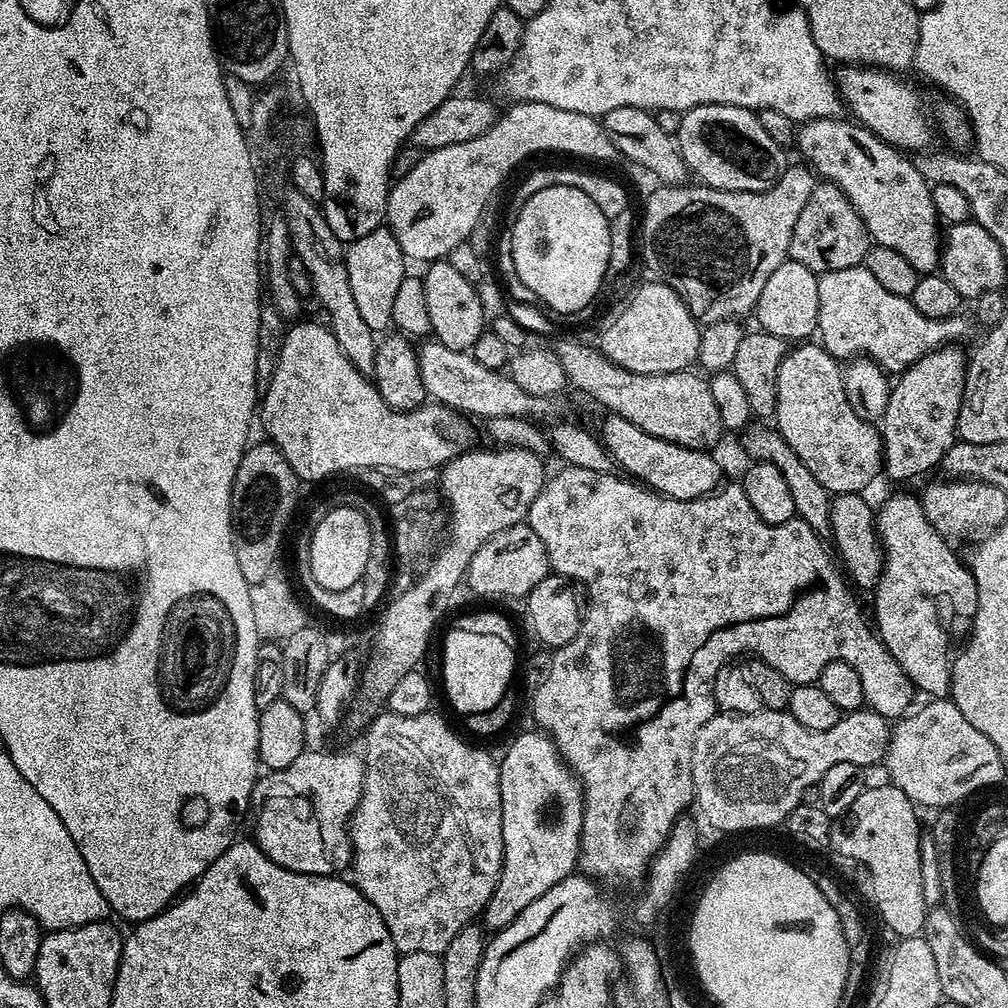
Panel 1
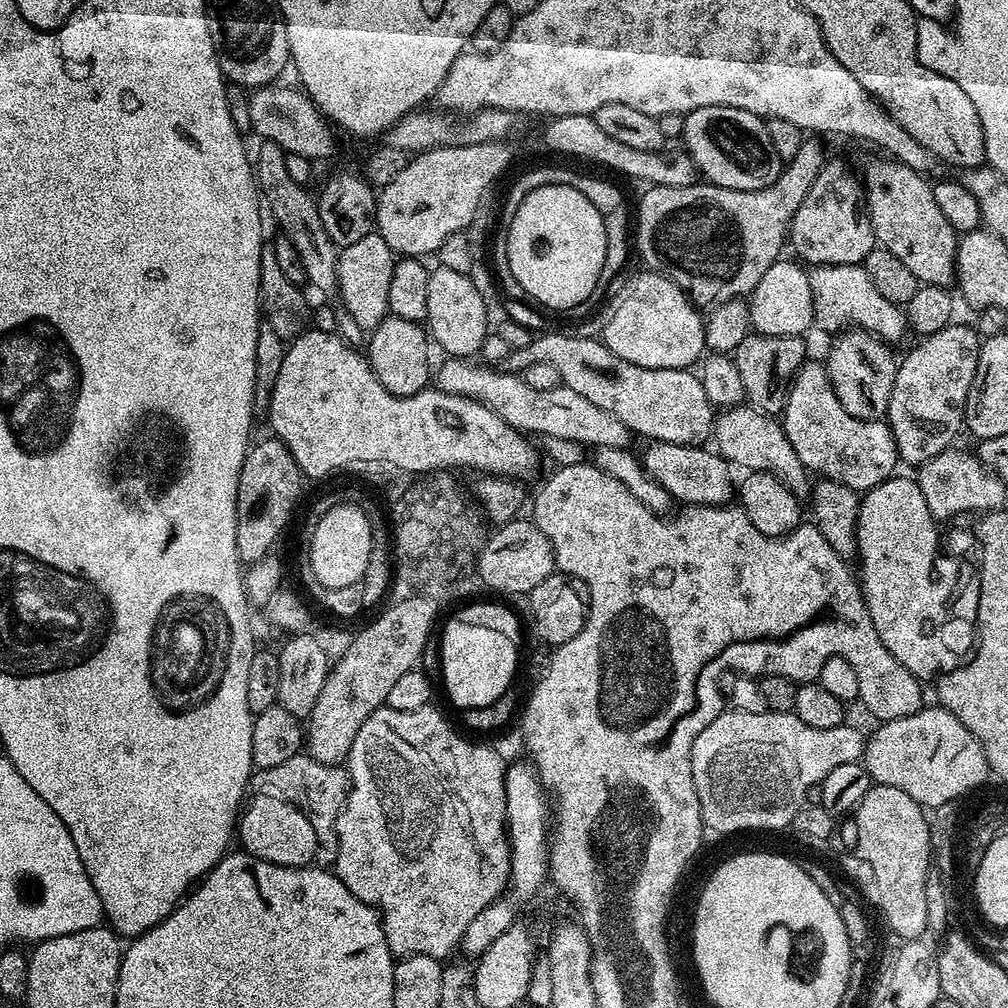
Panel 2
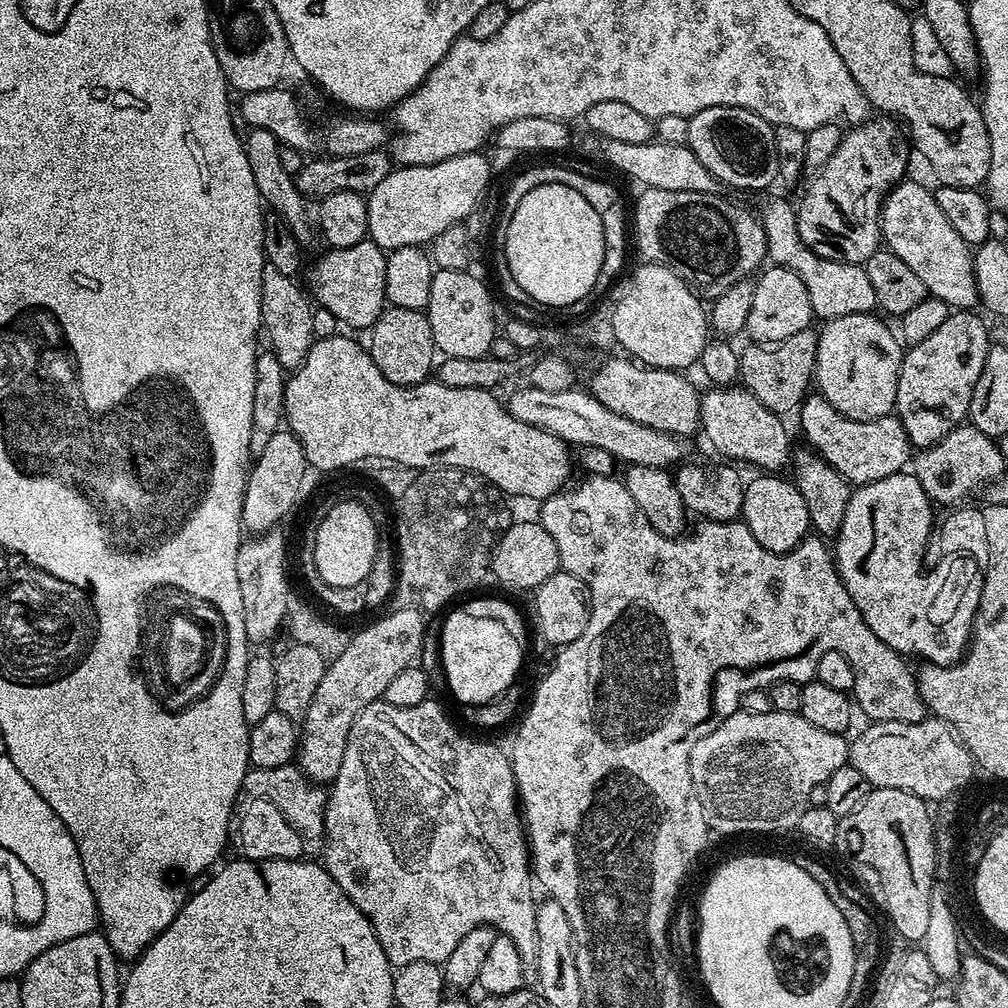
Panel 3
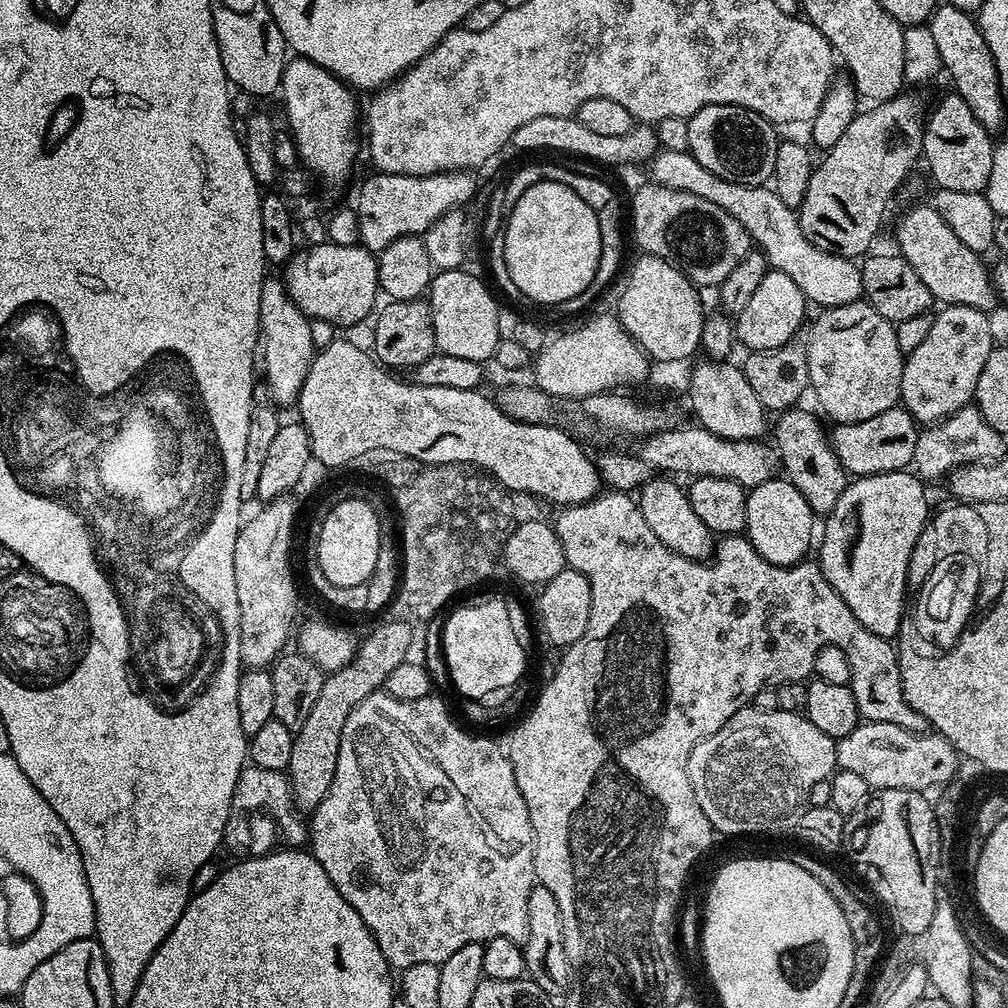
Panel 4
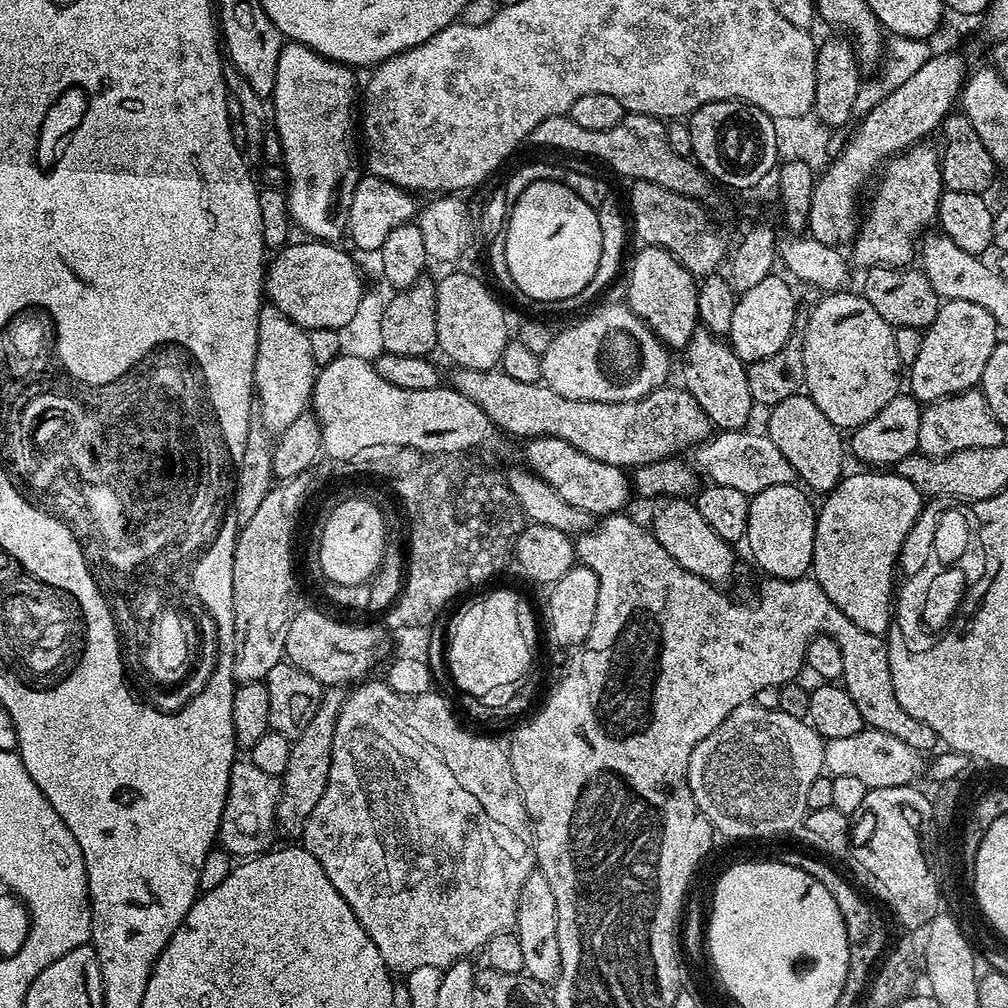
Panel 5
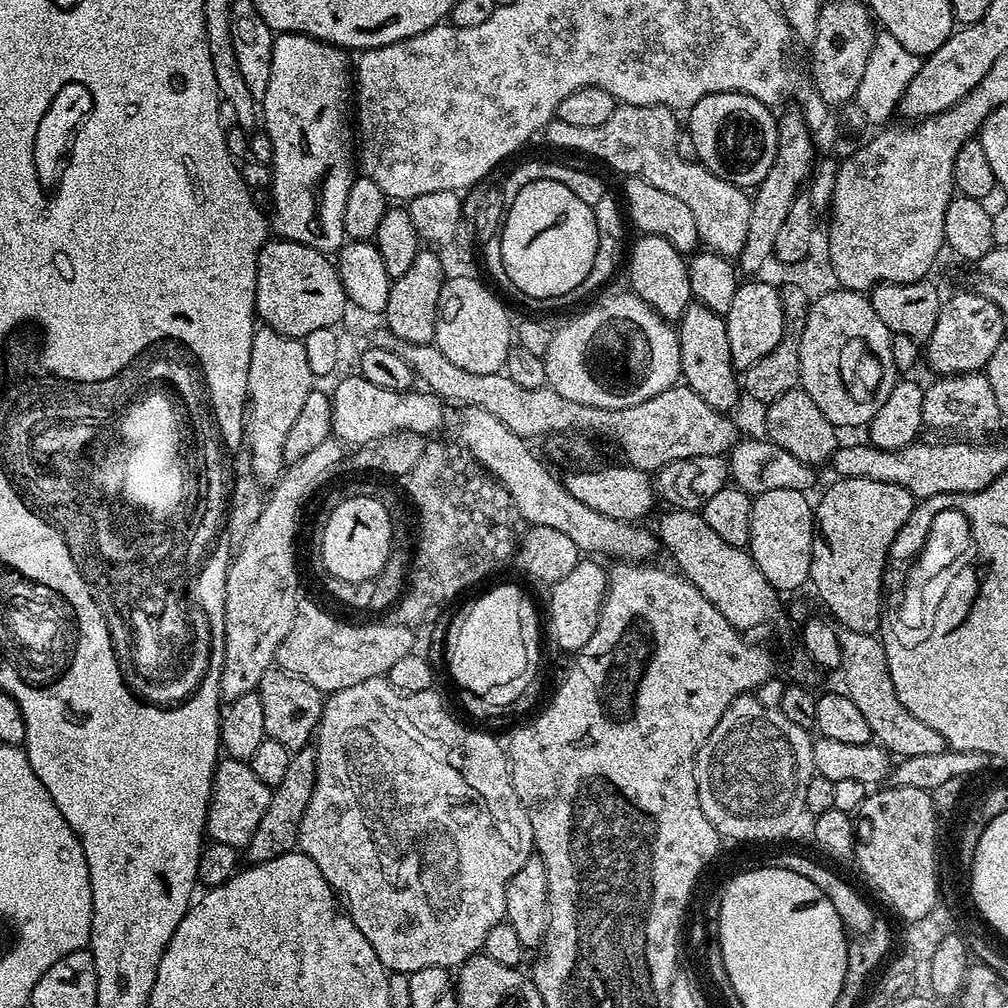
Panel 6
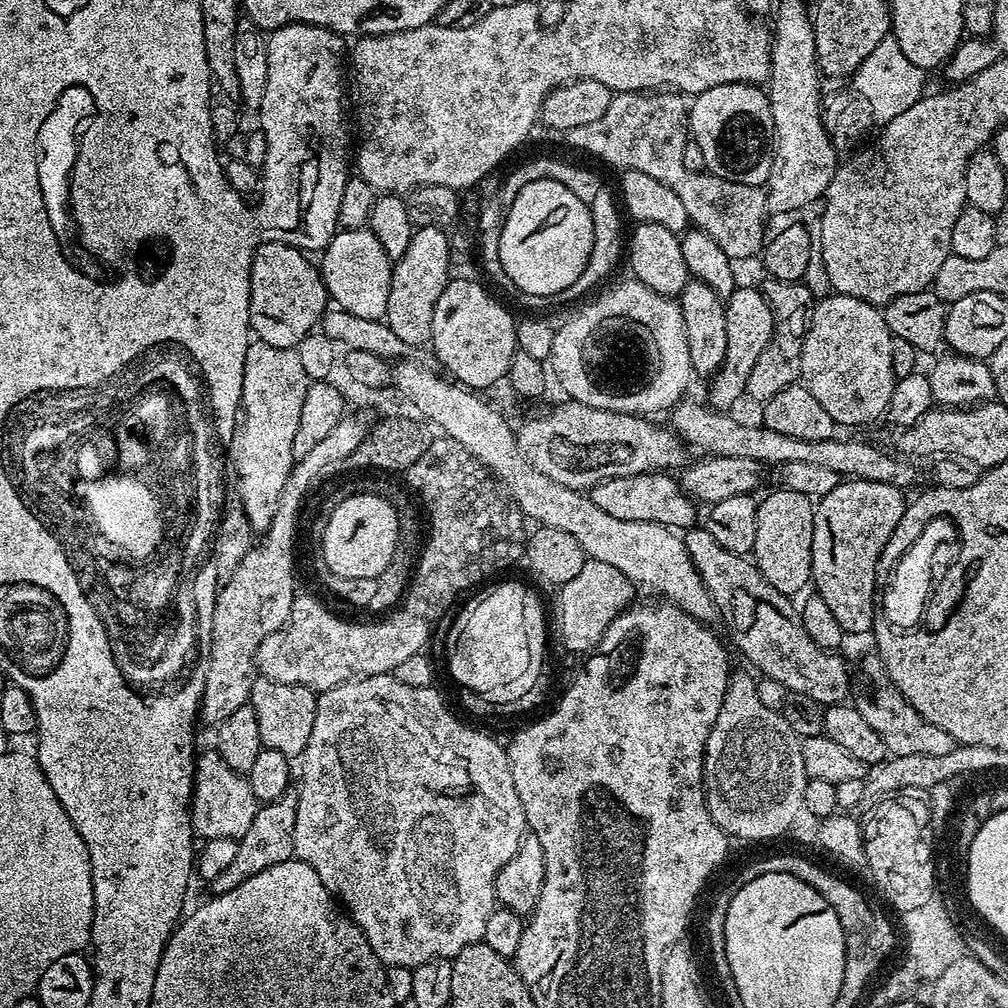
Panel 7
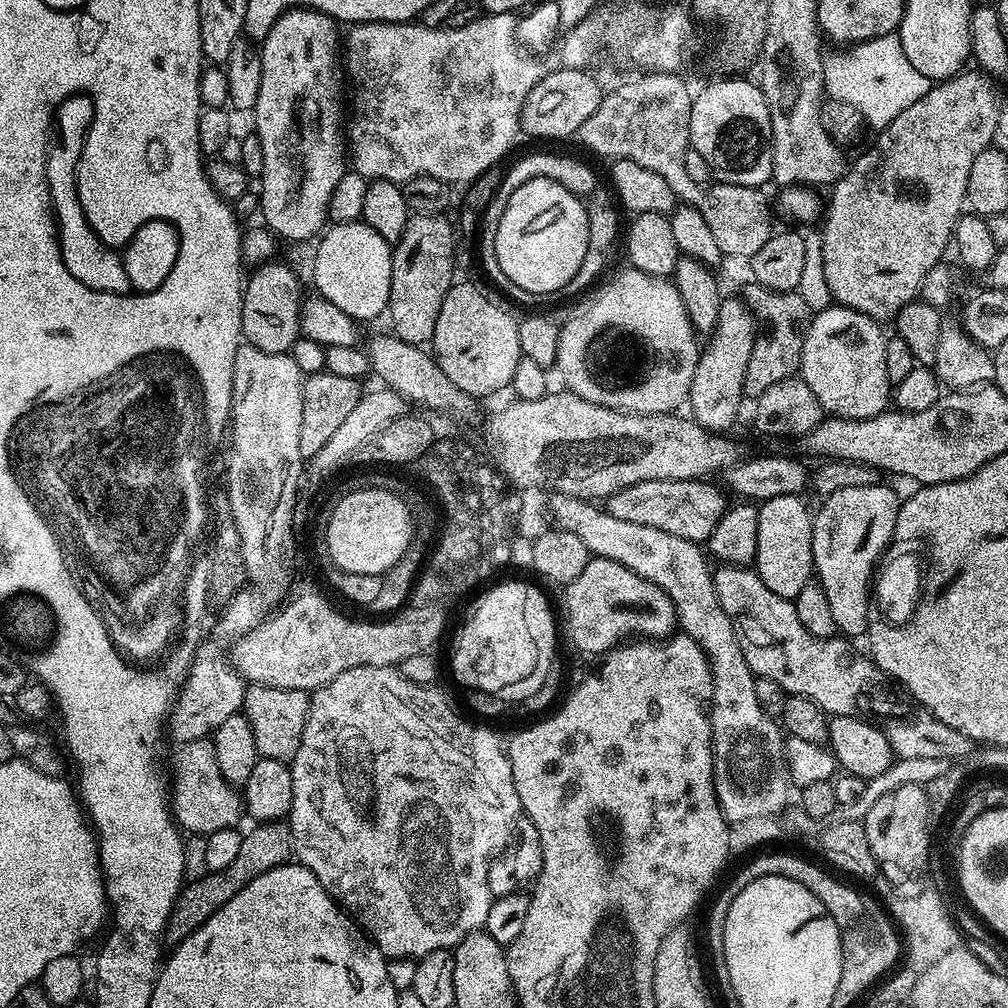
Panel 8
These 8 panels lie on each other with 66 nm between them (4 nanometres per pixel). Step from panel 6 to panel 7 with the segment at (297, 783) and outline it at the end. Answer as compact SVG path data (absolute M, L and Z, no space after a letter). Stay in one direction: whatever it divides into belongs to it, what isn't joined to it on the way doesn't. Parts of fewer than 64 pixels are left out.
M292 790L285 792L282 798L261 803L260 809L254 814L254 822L250 830L246 830L246 834L242 834L242 838L236 841L238 854L234 857L234 862L230 862L230 867L222 870L222 874L218 874L218 878L210 882L213 893L234 890L234 886L246 882L246 878L254 878L254 874L270 866L278 866L282 862L293 859L294 821L298 819L297 806L298 798Z

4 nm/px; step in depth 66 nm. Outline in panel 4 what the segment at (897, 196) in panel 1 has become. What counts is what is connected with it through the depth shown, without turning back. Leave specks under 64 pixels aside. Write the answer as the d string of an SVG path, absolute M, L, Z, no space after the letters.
M924 202L917 208L910 209L897 222L896 244L900 247L897 248L899 255L903 256L906 262L910 262L910 266L914 266L914 274L918 274L918 278L922 278L922 282L926 282L926 290L930 290L933 301L944 306L950 304L970 306L987 313L992 312L997 307L996 285L992 283L989 265L986 266L980 261L983 260L981 253L970 250L970 246L964 245L954 235L954 230L950 230L950 226L946 226L946 222L942 222L938 210L934 210L931 203Z

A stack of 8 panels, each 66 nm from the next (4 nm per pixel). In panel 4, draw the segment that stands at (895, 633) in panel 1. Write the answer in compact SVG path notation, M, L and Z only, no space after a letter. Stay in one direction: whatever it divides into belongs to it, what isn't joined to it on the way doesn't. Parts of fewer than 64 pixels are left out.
M908 470L857 476L842 490L838 506L829 512L824 537L819 537L818 563L826 582L850 606L854 618L883 640L892 640L904 620L908 567L920 535L930 524L925 481Z

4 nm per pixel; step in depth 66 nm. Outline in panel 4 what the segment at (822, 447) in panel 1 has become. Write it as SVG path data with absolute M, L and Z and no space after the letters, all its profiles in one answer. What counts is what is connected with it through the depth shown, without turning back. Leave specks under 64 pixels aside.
M902 406L882 410L882 414L866 418L866 422L836 424L833 429L830 432L832 448L838 454L844 471L853 477L907 469L914 458L914 442L918 442L920 437L915 418Z

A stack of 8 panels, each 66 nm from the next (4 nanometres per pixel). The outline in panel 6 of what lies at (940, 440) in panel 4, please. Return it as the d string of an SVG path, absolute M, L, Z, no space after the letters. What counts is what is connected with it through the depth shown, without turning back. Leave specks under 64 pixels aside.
M983 371L965 372L958 376L940 376L932 385L924 388L922 398L922 418L924 428L933 428L936 432L965 432L965 437L976 438L979 432L992 432L996 423L1002 420L998 410L998 402L994 402L994 390L990 390L990 382Z

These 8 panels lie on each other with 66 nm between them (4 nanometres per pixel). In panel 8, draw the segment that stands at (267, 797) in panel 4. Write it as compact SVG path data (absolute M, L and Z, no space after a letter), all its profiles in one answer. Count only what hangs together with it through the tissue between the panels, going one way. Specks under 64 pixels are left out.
M211 738L179 745L170 768L170 807L173 817L185 833L206 837L214 830L237 827L242 816L242 796L237 785L228 784L218 770L218 754L214 754Z

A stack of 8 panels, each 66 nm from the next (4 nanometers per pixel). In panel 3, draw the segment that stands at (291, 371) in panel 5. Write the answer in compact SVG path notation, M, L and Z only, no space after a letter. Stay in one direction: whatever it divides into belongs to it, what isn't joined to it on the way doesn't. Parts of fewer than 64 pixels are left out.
M265 267L262 274L262 298L260 299L260 322L263 335L268 335L270 350L286 370L295 370L312 349L314 304L309 293L296 285L293 277L280 273L279 270Z

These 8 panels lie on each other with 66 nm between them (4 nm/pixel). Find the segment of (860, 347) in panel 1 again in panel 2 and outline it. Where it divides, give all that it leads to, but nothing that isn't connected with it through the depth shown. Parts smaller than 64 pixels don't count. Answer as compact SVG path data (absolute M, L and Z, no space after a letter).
M821 264L809 267L810 294L812 295L812 319L815 327L824 332L839 334L845 330L871 332L885 342L900 340L904 332L909 331L908 320L904 316L904 308L894 302L886 302L874 282L870 282L870 274L859 264Z

